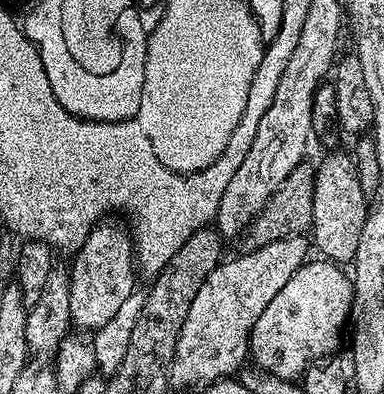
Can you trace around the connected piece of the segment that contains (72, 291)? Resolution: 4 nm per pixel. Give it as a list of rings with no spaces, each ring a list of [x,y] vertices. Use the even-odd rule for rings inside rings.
[[[100,222],[89,234],[78,252],[74,253],[69,279],[70,321],[76,329],[96,330],[105,326],[113,314],[125,303],[125,298],[136,291],[135,246],[130,231],[122,223]],[[123,227],[123,228],[122,228]]]

